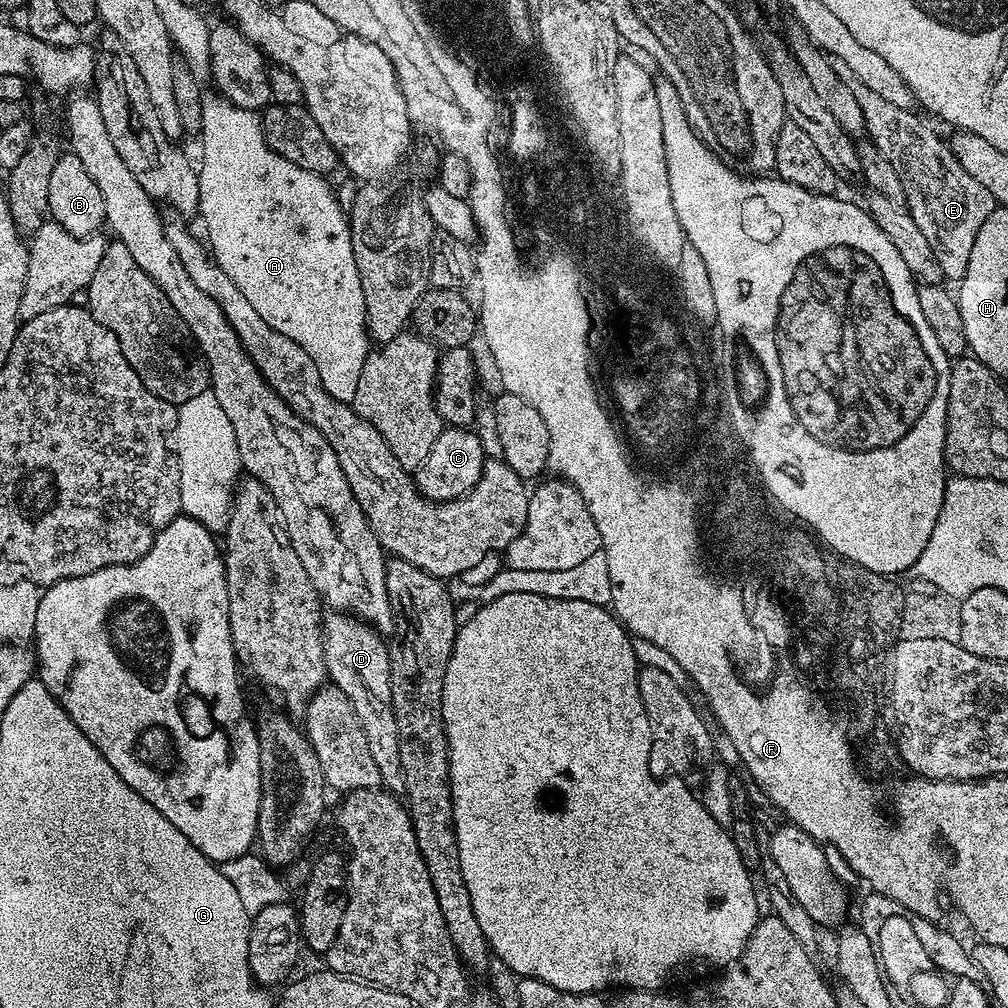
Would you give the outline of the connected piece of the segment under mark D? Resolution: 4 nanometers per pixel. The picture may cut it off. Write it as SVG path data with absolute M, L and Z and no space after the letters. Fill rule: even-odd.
M336 614L333 620L325 619L322 624L324 633L324 671L327 679L354 706L362 734L370 746L370 758L378 766L381 785L387 791L403 793L404 775L402 758L398 754L398 722L392 709L392 663L388 660L389 645L385 637L370 624L348 614Z

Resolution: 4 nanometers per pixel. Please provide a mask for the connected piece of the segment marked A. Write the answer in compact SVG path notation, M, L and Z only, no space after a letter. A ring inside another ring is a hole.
M223 98L209 99L204 106L204 117L202 118L202 137L204 136L204 153L198 160L198 175L200 178L200 210L199 219L204 219L204 228L208 231L206 244L212 254L212 259L225 274L238 286L238 290L262 314L262 322L266 322L278 334L286 334L318 366L320 371L320 381L322 386L336 400L350 402L354 398L354 390L358 390L358 378L362 366L366 362L370 351L370 337L368 335L368 315L366 314L366 298L362 294L362 282L358 274L358 266L354 262L354 246L352 245L352 225L349 217L340 209L340 204L336 201L336 196L332 193L332 188L327 184L325 177L318 172L306 170L295 159L289 158L279 152L272 151L268 137L264 135L264 125L261 117L253 109L239 108Z

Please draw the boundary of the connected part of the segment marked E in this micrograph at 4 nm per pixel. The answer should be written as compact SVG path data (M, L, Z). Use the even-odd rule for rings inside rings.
M853 83L851 89L854 98L858 98L858 106L862 108L867 139L878 146L878 150L886 154L890 166L898 170L908 212L918 230L922 230L926 242L930 242L930 250L934 258L938 258L944 280L960 281L970 266L970 250L974 250L974 238L978 238L982 222L986 222L998 206L996 199L990 190L986 190L986 186L974 182L974 178L970 178L960 164L952 161L952 149L945 137L943 140L938 133L931 132L915 116L915 111L893 106L891 102L886 102L886 98L861 84Z

